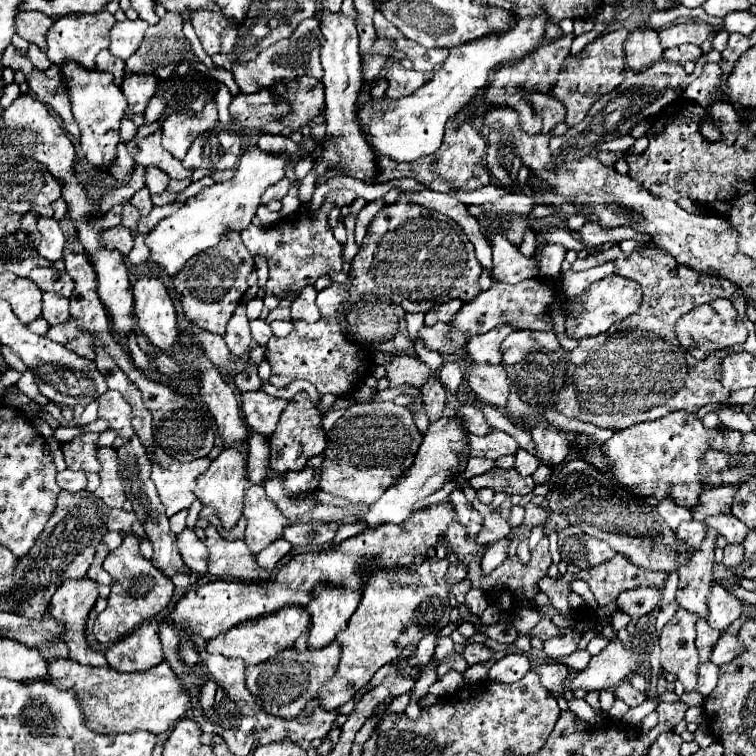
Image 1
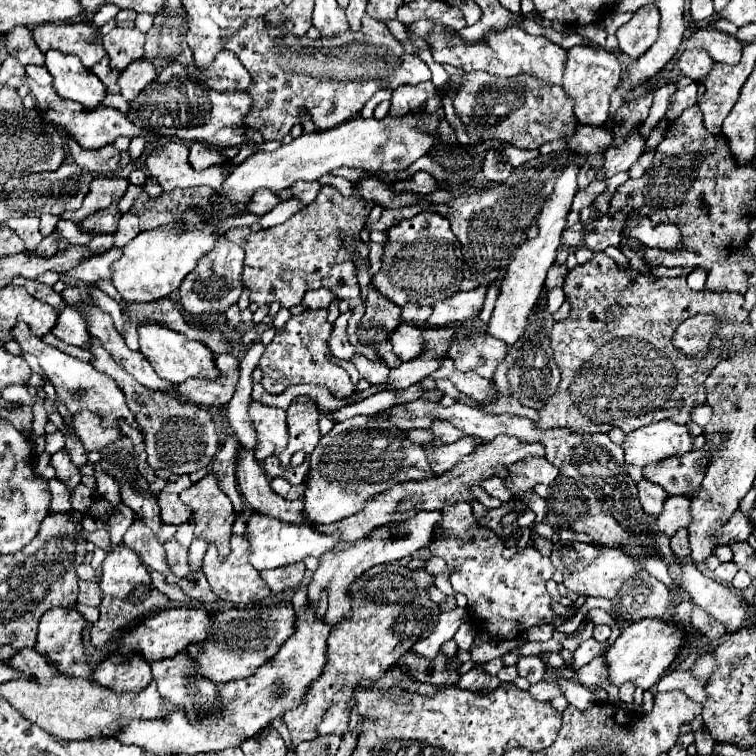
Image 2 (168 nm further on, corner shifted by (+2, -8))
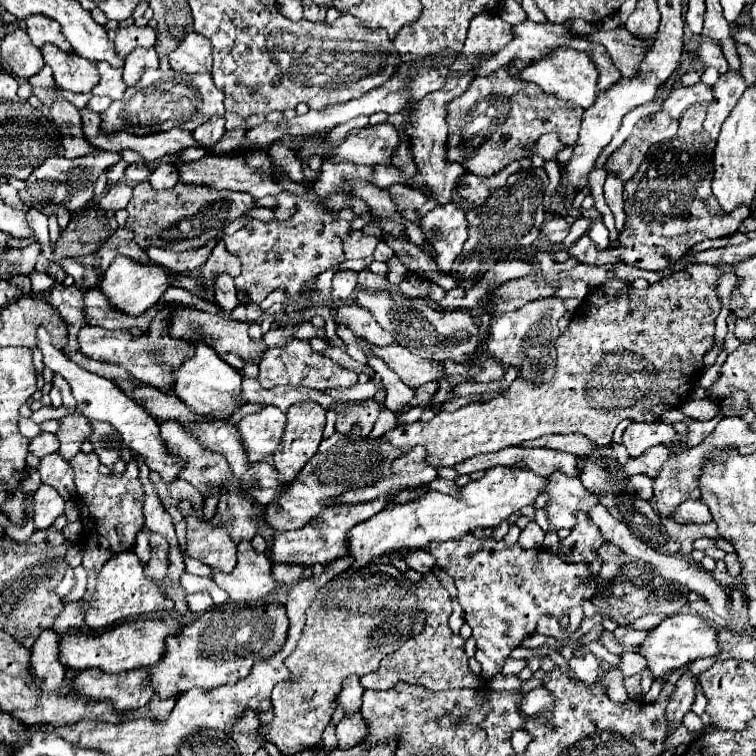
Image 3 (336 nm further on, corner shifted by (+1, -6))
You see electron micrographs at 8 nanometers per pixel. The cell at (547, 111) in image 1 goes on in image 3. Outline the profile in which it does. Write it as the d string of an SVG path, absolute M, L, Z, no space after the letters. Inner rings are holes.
M608 174L606 176L606 184L604 184L604 196L606 196L608 208L612 210L612 214L616 218L616 230L618 232L622 232L622 224L626 220L622 192L624 192L624 182L616 174Z

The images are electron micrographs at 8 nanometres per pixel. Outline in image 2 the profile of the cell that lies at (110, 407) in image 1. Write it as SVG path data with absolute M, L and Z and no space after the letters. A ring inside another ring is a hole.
M81 410L73 416L73 428L87 452L103 450L121 438L119 428L103 426L101 418L97 418L97 414L89 414L89 410Z

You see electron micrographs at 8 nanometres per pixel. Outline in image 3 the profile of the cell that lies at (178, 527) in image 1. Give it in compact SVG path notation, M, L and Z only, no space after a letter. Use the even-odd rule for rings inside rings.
M146 528L140 531L136 536L135 546L133 547L138 560L142 564L146 564L150 560L150 544L149 544L150 531Z

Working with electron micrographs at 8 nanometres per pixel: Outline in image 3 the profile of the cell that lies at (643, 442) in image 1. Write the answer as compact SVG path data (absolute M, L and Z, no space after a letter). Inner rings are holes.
M632 422L622 434L622 444L626 446L632 458L640 456L656 444L672 444L676 440L680 440L680 436L674 426L662 422Z

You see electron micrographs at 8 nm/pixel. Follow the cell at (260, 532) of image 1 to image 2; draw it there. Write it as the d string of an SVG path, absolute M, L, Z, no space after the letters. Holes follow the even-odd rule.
M253 512L249 516L249 522L247 522L247 528L245 528L245 538L249 542L249 562L257 568L257 570L263 570L263 568L279 568L279 566L287 566L287 564L293 564L293 562L299 562L303 560L305 556L315 556L319 558L321 554L325 554L327 550L331 550L337 540L339 540L339 534L335 536L325 536L325 534L319 534L315 530L311 530L311 526L297 526L297 524L287 524L287 522L281 522L277 518L271 518L271 516L265 516L261 512Z

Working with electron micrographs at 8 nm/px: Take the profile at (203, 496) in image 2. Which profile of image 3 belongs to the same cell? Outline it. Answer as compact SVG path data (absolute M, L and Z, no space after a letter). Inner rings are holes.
M188 510L188 514L184 512L188 530L186 530L186 550L184 554L190 558L196 558L200 562L204 562L210 568L218 568L222 572L232 572L234 564L236 564L236 544L230 540L226 528L222 526L214 526L214 520L204 520L198 518L194 512Z

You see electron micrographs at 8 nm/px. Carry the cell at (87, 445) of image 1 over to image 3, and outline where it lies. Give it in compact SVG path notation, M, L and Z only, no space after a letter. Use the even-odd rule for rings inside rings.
M56 452L50 454L50 456L44 456L40 460L38 472L40 472L42 484L48 484L48 486L56 488L56 492L60 492L60 496L64 500L72 500L76 496L74 472L70 468L70 462L64 460L62 456L58 456Z

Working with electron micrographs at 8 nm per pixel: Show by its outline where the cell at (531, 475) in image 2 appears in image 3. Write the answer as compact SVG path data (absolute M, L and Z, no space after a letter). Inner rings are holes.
M494 466L486 470L480 480L462 486L458 498L428 490L416 500L410 500L406 504L396 504L394 508L370 516L368 520L364 520L362 524L354 526L348 532L350 554L354 556L352 568L362 568L372 558L388 552L426 548L434 540L446 542L446 540L462 538L464 534L470 534L474 528L494 528L510 514L522 510L524 506L534 504L534 500L544 488L546 488L546 478L528 472L528 468Z

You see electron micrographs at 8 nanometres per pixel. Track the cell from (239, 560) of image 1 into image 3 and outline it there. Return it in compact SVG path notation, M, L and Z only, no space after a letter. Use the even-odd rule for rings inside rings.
M250 542L238 544L238 562L230 574L214 572L214 582L228 592L228 596L236 602L246 600L260 600L264 598L274 586L276 580L272 578L272 564L264 554L258 554Z

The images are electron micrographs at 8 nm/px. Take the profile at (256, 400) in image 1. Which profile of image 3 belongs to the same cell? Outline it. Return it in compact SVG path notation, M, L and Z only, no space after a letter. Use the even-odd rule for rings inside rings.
M266 406L258 414L244 416L236 428L242 432L242 442L246 442L246 452L250 464L260 462L278 448L286 426L286 414L276 406Z

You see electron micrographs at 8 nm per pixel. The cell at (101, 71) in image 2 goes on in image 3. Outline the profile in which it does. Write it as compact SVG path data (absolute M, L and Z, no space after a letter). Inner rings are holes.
M102 62L102 64L98 64L98 74L100 74L100 82L94 86L92 94L108 96L112 100L120 100L120 96L126 90L126 84L122 80L122 70L112 68L110 64Z

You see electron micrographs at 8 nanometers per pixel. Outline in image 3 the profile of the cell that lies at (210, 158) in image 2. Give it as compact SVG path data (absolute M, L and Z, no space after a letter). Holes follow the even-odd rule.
M212 116L210 120L206 120L206 124L202 124L202 128L194 130L194 138L204 144L216 144L224 134L224 116Z

